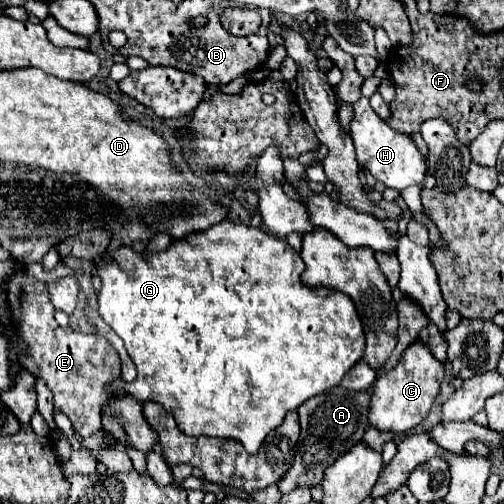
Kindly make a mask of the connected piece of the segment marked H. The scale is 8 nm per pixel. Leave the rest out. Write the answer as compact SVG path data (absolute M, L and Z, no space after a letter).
M360 98L354 104L354 122L352 122L352 136L354 136L354 146L356 146L356 156L358 164L366 166L372 176L380 182L384 182L388 188L404 190L414 184L422 184L428 172L426 158L420 154L418 146L408 134L392 130L386 122L378 118L378 114L372 110L368 104L368 98Z

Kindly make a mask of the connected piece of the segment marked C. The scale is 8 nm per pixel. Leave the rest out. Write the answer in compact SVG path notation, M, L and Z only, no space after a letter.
M420 340L406 348L398 366L374 382L374 398L370 402L370 422L378 430L390 430L396 434L404 434L416 428L430 412L438 392L440 382L444 380L444 364L438 362Z

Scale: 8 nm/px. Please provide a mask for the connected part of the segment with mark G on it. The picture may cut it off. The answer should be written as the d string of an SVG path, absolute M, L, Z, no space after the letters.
M220 222L204 232L188 234L182 240L172 240L170 246L162 252L152 252L148 256L142 256L134 252L130 246L120 246L116 252L110 254L110 260L104 262L106 254L96 256L96 272L102 278L102 288L98 292L98 312L102 320L124 340L124 346L128 350L128 356L136 364L138 378L128 386L130 394L140 402L158 402L168 410L178 428L186 436L212 436L212 438L234 438L242 442L246 452L256 454L264 438L276 430L288 410L296 410L302 402L312 398L314 394L322 394L334 386L340 384L342 376L358 362L362 360L362 348L364 348L364 330L362 322L358 318L358 312L354 310L354 302L346 298L346 294L338 294L338 290L314 290L306 284L302 284L300 274L304 270L300 254L278 236L272 236L264 230L242 226L234 222Z

